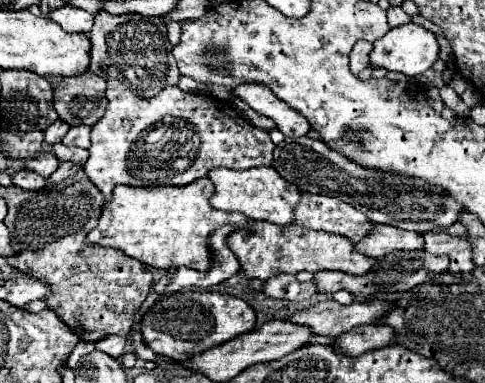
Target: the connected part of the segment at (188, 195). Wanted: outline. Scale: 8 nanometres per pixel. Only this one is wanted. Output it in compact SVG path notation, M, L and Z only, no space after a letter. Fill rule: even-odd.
M202 177L196 179L190 185L184 187L130 187L130 185L118 185L114 187L114 195L110 201L104 203L102 215L98 219L96 229L92 229L86 235L88 245L100 245L100 247L114 247L118 251L124 251L124 255L138 259L140 263L154 267L154 269L174 269L174 267L190 267L196 271L206 271L210 267L210 249L206 247L210 231L222 225L232 225L236 229L246 229L250 223L246 217L238 213L226 213L210 207L208 197L212 195L212 183Z

